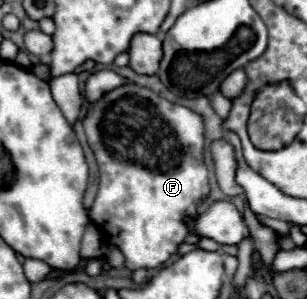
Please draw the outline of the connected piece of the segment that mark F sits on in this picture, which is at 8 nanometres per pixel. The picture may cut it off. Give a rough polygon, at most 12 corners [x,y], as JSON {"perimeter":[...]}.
{"perimeter":[[126,83],[90,105],[90,219],[162,267],[210,191],[202,117]]}

